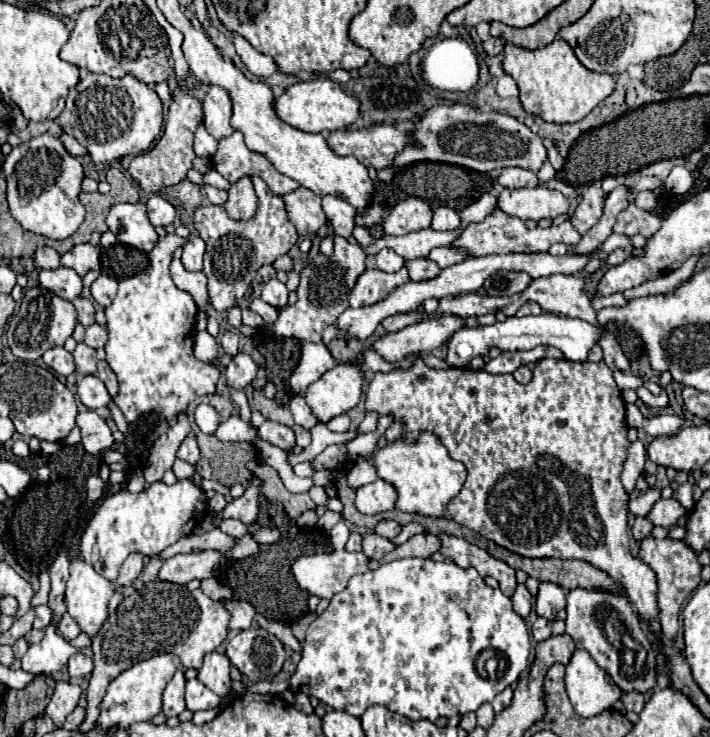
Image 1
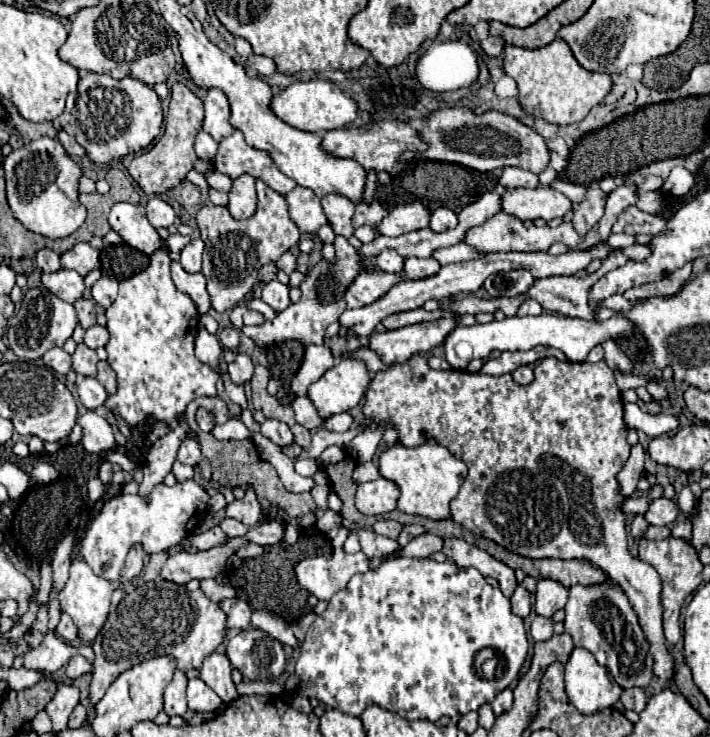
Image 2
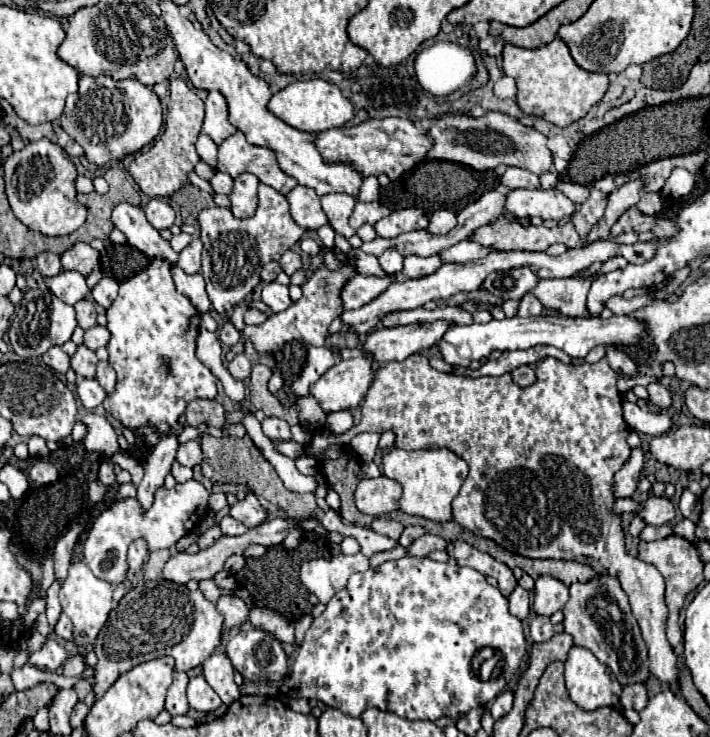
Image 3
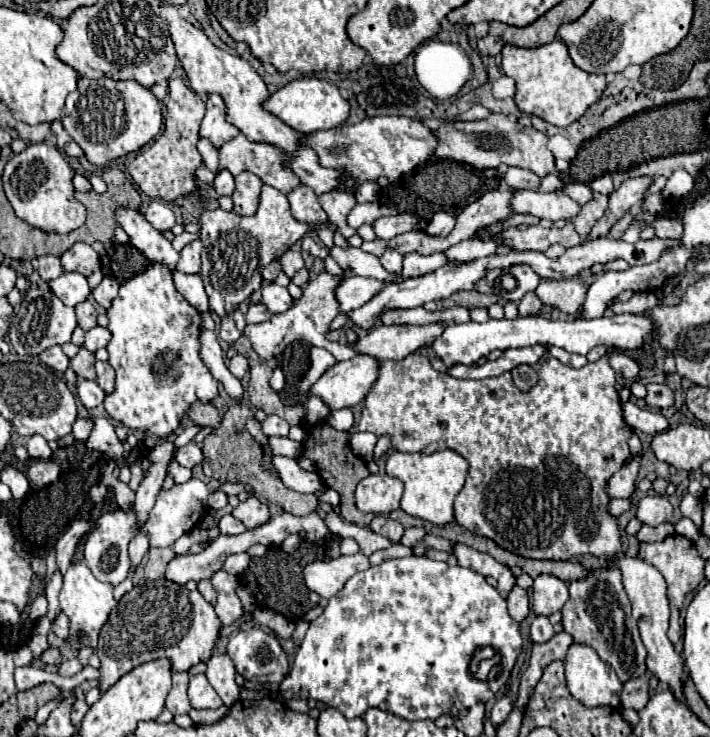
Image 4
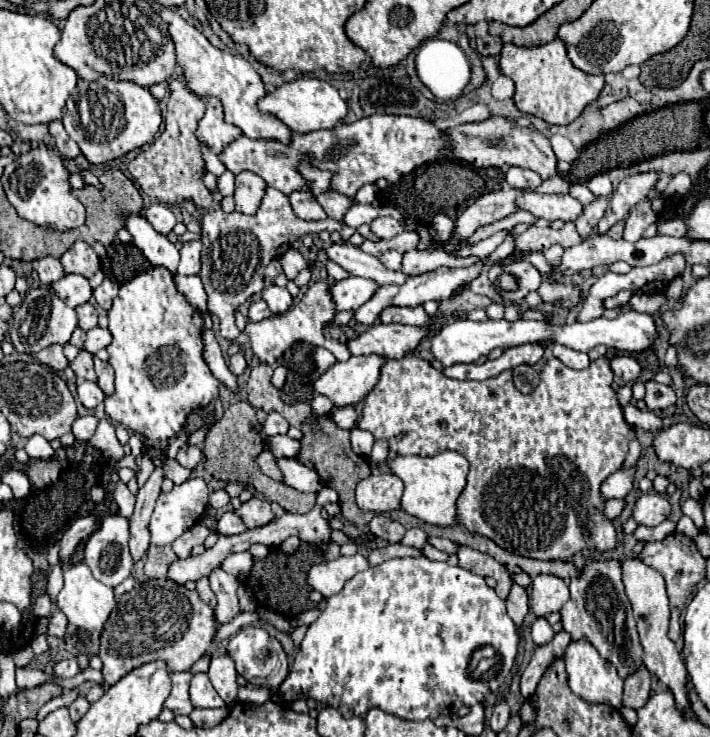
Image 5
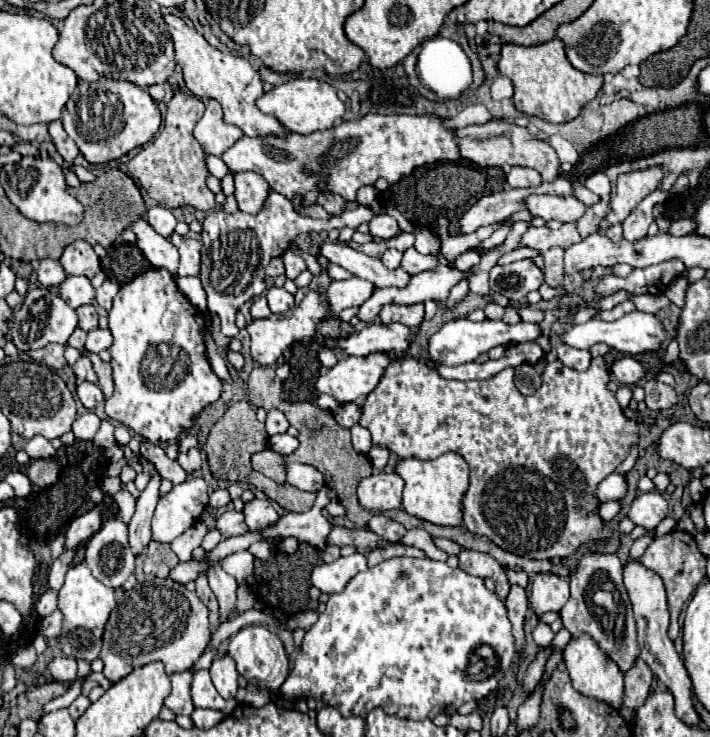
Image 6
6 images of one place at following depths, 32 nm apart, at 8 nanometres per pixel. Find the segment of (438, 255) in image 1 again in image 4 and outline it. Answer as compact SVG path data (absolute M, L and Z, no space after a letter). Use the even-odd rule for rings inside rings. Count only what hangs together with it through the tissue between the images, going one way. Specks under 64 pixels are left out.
M472 238L472 240L462 240L460 244L448 248L446 256L448 260L456 260L456 262L472 262L476 258L486 258L494 254L496 248L498 248L498 242L480 242Z

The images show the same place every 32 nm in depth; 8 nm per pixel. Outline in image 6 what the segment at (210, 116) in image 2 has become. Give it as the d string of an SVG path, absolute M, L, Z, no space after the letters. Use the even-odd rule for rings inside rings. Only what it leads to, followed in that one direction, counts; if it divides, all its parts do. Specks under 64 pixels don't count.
M218 100L206 102L206 112L200 118L200 122L194 128L194 138L202 144L202 148L208 154L220 156L226 148L230 148L238 138L242 138L244 132L232 124L226 124L222 120L222 108Z

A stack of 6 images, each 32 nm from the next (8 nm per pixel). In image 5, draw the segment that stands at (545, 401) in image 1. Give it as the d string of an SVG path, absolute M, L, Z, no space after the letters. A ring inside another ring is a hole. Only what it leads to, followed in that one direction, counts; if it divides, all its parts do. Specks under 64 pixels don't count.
M408 354L400 360L386 360L384 368L380 370L380 378L378 384L372 388L372 392L366 396L364 400L364 410L362 410L362 418L358 428L360 430L368 430L376 436L376 440L386 438L390 444L390 450L396 454L420 454L420 456L434 456L438 452L444 450L454 450L458 454L462 454L468 462L470 462L470 474L468 474L468 482L466 488L462 492L462 498L456 502L458 508L458 522L462 526L466 526L470 532L486 536L490 540L494 540L500 548L518 554L518 556L526 556L526 558L536 558L536 560L570 560L574 554L584 552L584 550L596 550L596 552L608 552L614 550L618 544L616 538L616 528L614 522L608 520L604 516L604 504L606 500L600 496L600 484L616 470L620 470L626 454L628 454L628 442L636 436L634 428L626 424L624 416L622 416L622 406L618 404L616 392L612 390L612 368L608 358L598 358L594 362L590 362L588 368L584 370L572 370L568 366L564 366L558 358L550 358L542 372L540 372L540 384L530 392L530 394L522 394L514 384L512 384L512 374L510 370L502 372L500 376L488 378L488 380L454 380L444 376L442 372L434 370L430 366L428 360L416 356L416 354ZM638 558L620 560L620 568L622 568L622 580L624 580L624 586L626 586L626 594L630 598L632 610L634 610L634 618L638 622L640 644L644 646L644 664L654 676L658 676L660 682L664 682L672 690L678 708L686 710L692 716L692 710L688 708L690 706L688 704L688 694L686 694L686 690L688 690L688 672L686 672L682 656L674 648L674 642L666 636L668 620L670 620L670 608L668 608L664 578L660 576L660 572L656 572L654 568L648 568Z

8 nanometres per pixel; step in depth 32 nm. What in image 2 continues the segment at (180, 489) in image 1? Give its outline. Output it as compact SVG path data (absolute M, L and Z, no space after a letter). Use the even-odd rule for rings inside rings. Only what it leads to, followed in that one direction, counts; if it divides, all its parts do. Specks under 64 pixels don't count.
M194 480L176 482L174 486L156 484L148 498L142 498L138 494L118 494L106 500L102 510L90 522L82 538L82 556L98 576L110 582L118 582L120 568L134 544L142 544L146 554L162 552L192 534L206 516L206 510L208 494Z

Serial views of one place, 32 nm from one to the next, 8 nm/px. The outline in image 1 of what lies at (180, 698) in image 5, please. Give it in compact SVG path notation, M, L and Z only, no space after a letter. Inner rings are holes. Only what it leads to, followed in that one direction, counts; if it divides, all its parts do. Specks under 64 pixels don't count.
M176 670L174 678L170 680L170 684L164 690L164 698L162 698L162 714L164 716L178 716L186 710L184 704L184 670Z

